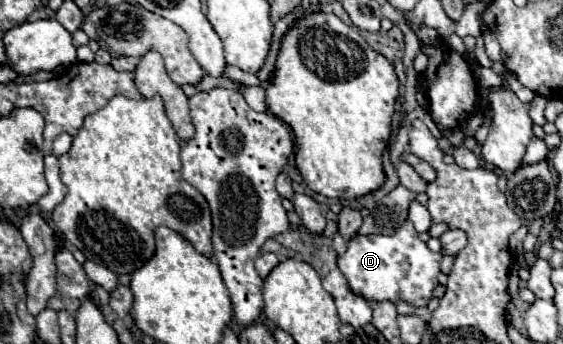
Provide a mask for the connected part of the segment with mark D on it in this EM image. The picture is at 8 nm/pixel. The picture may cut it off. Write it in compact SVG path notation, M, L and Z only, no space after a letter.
M407 219L395 235L355 235L347 251L339 257L339 269L347 277L351 291L371 301L407 301L411 305L427 305L439 277L441 253L429 251L419 239L413 223Z

